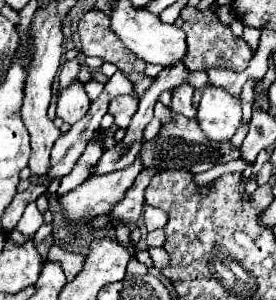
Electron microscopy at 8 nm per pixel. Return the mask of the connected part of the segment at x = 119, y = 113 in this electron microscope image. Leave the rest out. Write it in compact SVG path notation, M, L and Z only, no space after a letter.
M120 96L116 100L112 100L108 112L114 116L114 124L118 128L128 128L132 116L138 110L138 100L134 96Z

